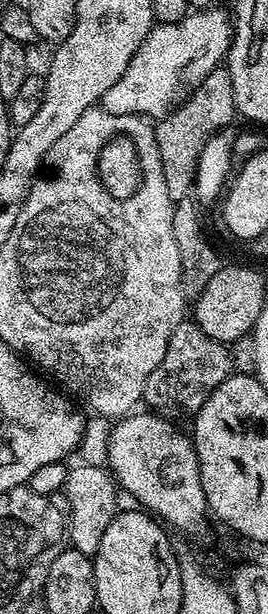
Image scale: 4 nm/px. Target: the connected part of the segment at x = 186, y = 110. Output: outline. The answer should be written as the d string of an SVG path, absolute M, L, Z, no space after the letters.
M222 70L205 72L201 76L202 84L187 97L186 103L180 104L178 108L175 106L169 113L163 114L154 127L156 145L162 158L164 185L168 185L168 197L172 200L187 198L195 190L201 150L208 144L210 136L235 122L232 74L229 70Z

